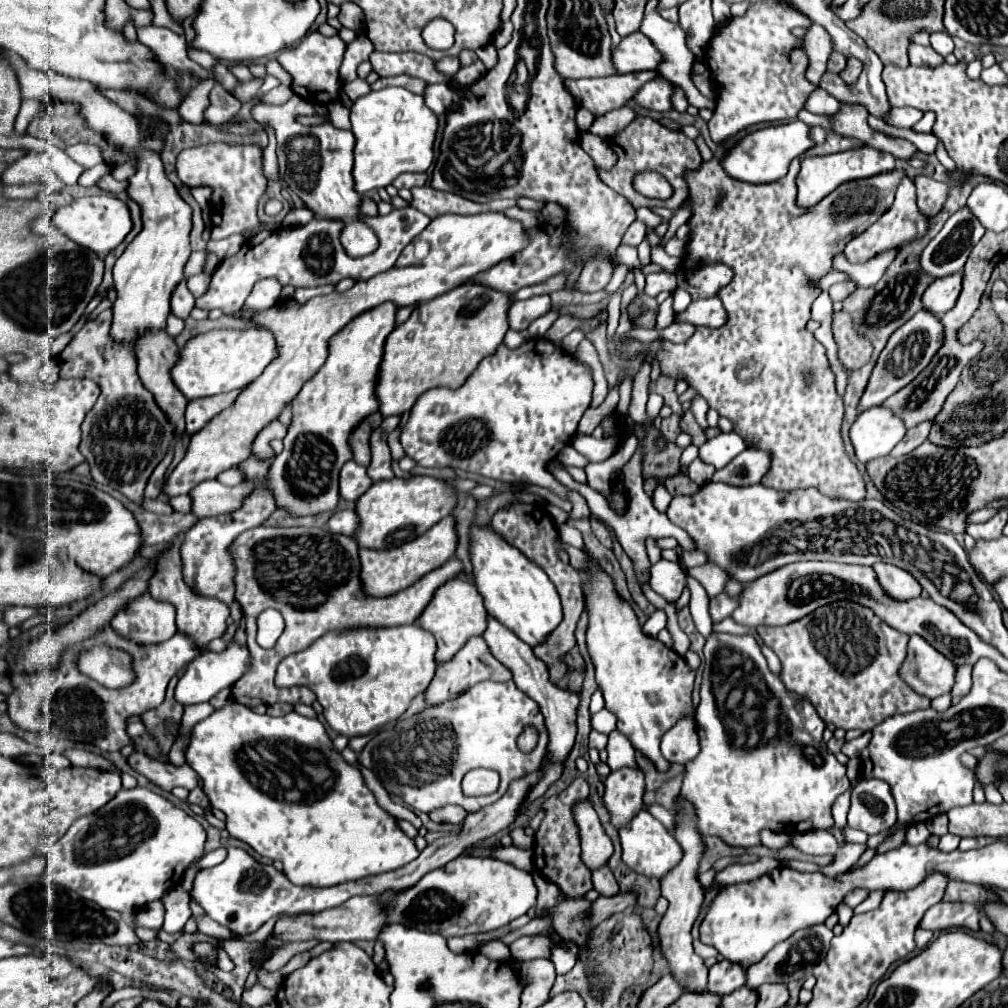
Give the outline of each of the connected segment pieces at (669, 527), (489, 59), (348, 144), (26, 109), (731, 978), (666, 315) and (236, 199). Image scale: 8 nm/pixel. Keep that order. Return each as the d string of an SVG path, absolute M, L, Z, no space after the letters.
M640 451L634 453L634 457L630 459L630 463L628 463L622 471L624 471L624 483L626 483L626 493L628 493L628 511L626 511L626 515L616 514L608 507L608 503L602 495L591 489L587 483L574 481L570 474L564 469L554 468L551 472L561 484L580 493L585 498L591 513L598 516L614 529L618 543L622 545L622 549L624 549L624 551L630 555L630 559L634 561L638 581L644 583L644 581L648 579L648 569L651 567L645 546L646 537L654 537L654 539L660 539L660 537L674 537L674 539L678 539L682 551L694 551L696 545L694 545L694 541L692 541L688 533L684 531L684 529L676 527L674 523L670 523L668 517L666 517L664 513L660 513L660 511L652 505L652 499L646 495L646 491L644 491L644 481L642 481L642 473L640 473L640 471L642 471L642 457L640 457Z
M492 43L480 47L480 49L476 51L476 55L478 55L478 59L486 65L486 69L492 69L492 67L494 67L494 61L496 61L496 47L494 47Z
M294 94L281 105L256 103L252 107L252 117L264 119L264 123L270 123L270 127L274 129L278 139L280 175L290 187L290 191L294 191L304 201L306 209L314 213L314 219L334 219L344 223L344 229L340 233L340 243L350 257L370 255L378 249L378 237L372 231L372 227L360 221L362 195L356 193L354 177L352 177L354 135L352 131L334 129L330 123L316 125L316 127L300 127L296 118L300 115L308 115L308 110L308 99Z
M22 101L22 107L20 107L20 113L16 117L16 131L18 133L26 133L30 121L34 119L34 115L40 111L42 103L40 101Z
M724 959L710 967L710 975L708 975L710 993L728 995L730 991L734 991L742 985L744 985L744 967L742 965Z
M670 291L670 297L664 303L660 303L660 307L658 307L658 323L656 323L656 329L664 329L664 327L668 327L674 321L672 295L674 295L674 291Z
M210 143L210 145L202 145L202 147L192 147L186 149L186 153L182 157L178 157L176 161L176 173L178 179L182 183L186 183L188 187L192 185L210 185L214 189L212 193L212 239L226 239L234 233L244 233L248 229L254 229L260 221L256 215L256 207L258 201L262 197L262 193L266 191L266 177L262 173L262 149L256 145L224 145L224 143Z

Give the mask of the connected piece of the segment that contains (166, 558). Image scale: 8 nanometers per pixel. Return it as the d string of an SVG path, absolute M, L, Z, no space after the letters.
M182 537L174 539L172 545L158 555L156 561L156 569L158 569L158 577L154 577L150 581L150 595L154 595L156 601L166 601L170 605L174 605L176 609L176 627L178 633L190 637L190 641L196 645L196 649L200 653L208 651L208 643L212 639L220 639L226 633L226 619L230 615L230 609L226 605L222 605L216 599L210 597L200 597L198 593L194 593L182 579L182 563L180 563L180 543Z

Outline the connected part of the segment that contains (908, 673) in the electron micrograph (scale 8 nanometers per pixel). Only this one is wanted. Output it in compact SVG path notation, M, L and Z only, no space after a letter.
M912 635L908 643L908 659L902 667L902 679L930 699L950 693L956 679L956 665L932 649L922 637Z

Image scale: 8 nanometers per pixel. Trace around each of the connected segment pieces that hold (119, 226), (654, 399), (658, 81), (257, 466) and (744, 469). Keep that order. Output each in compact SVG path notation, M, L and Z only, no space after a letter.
M92 195L92 197L80 197L74 203L60 207L54 217L52 223L72 241L76 241L78 245L92 249L94 253L98 253L100 257L106 257L110 251L114 251L124 237L132 231L132 219L130 219L130 211L128 205L124 201L120 201L118 197L112 195Z
M652 393L652 397L648 397L648 417L650 421L654 421L654 417L658 417L660 407L664 405L664 399L658 393Z
M658 73L652 81L648 81L638 95L634 97L642 107L654 109L654 111L670 111L672 109L672 83Z
M250 457L246 463L242 463L242 471L246 475L246 479L254 479L254 477L264 477L268 467L272 461L258 461L256 457Z
M748 449L742 451L738 457L734 457L730 465L716 471L712 481L722 481L738 487L754 485L760 483L760 479L766 475L768 469L770 469L770 453L762 449Z

